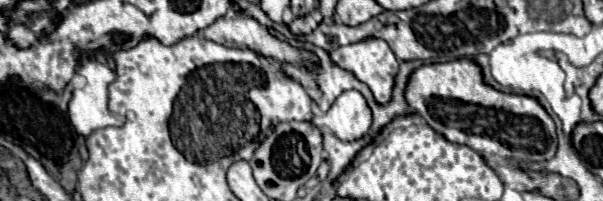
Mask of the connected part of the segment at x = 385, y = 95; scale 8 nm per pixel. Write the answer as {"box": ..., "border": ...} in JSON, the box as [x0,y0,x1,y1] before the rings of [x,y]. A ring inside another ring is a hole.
{"box":[330,38,398,104],"border":[[[366,38],[354,44],[338,46],[330,52],[330,56],[336,64],[348,68],[358,80],[368,84],[380,104],[390,100],[398,60],[382,38]]]}

